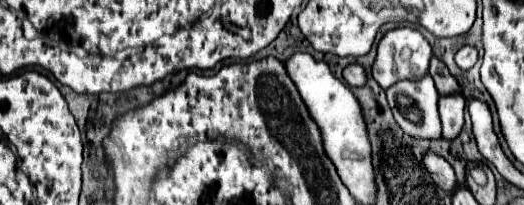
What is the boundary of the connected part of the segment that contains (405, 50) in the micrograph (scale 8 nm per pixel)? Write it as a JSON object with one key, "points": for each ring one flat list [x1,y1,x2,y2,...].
{"points":[[399,27,399,29,387,31,385,37,381,39,379,49,377,49,377,59,375,59,375,63,373,63,371,75,373,75,373,79,375,79,383,89,391,87,391,85,395,85,397,81,403,81,403,79,417,81,417,79,421,79,421,77,427,75,431,57,433,57,431,45,427,43,427,39,425,39,417,29]]}

